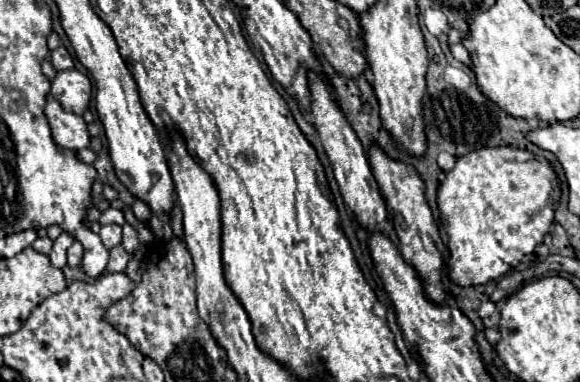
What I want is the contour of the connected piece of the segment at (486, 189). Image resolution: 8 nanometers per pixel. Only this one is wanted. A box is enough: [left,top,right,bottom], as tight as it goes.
[437,147,561,285]

